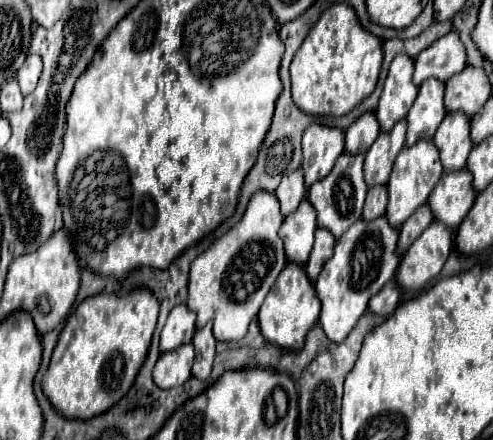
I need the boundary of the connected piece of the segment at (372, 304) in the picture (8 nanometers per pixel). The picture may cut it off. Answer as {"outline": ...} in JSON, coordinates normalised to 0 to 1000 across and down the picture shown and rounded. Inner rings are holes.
{"outline":[[[793,634],[765,670],[757,670],[748,680],[748,711],[761,711],[761,716],[793,716],[805,693],[809,693],[809,680],[813,680],[813,657],[809,648]]]}

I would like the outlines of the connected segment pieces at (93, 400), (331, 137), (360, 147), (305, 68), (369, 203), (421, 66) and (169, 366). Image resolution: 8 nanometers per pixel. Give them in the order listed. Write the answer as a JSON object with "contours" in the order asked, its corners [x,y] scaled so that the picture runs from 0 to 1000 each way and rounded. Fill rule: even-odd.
{"contours":[[[[270,657],[262,670],[241,675],[233,666],[201,666],[176,675],[152,711],[140,716],[132,730],[128,752],[120,757],[120,775],[112,784],[99,839],[83,861],[87,893],[103,911],[103,920],[132,948],[132,952],[160,952],[176,957],[221,934],[270,875],[306,784],[310,752],[318,743],[323,720],[323,684],[306,670],[302,657]]],[[[635,280],[615,307],[615,393],[619,425],[631,425],[639,411],[655,407],[680,361],[696,348],[696,298],[684,289],[663,289]]],[[[736,257],[704,298],[700,298],[700,348],[724,352],[744,348],[744,339],[757,330],[765,307],[773,302],[769,280],[757,257]]],[[[684,7],[655,25],[623,89],[590,139],[590,211],[598,239],[627,261],[704,261],[765,193],[777,139],[773,93],[728,61],[720,25],[704,7]]],[[[769,420],[769,425],[753,425],[744,434],[744,452],[740,452],[740,470],[736,470],[736,498],[753,502],[765,498],[769,489],[781,489],[785,475],[785,425]]],[[[915,70],[846,125],[838,189],[854,193],[874,175],[890,184],[907,184],[911,175],[931,166],[943,148],[947,148],[943,107],[931,89],[931,75]]],[[[391,784],[359,789],[355,798],[327,802],[314,839],[310,866],[323,884],[351,884],[367,880],[387,857],[387,825],[391,825]]]]}

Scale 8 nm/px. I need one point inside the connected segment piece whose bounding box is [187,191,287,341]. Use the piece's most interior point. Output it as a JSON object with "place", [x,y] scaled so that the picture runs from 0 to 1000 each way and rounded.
{"place":[462,641]}

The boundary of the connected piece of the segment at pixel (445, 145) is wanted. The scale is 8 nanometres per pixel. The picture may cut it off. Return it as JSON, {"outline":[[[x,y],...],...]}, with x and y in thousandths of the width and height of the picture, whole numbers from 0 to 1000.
{"outline":[[[907,257],[878,311],[878,325],[890,339],[890,361],[895,361],[895,375],[903,389],[939,384],[947,352],[959,339],[959,325],[951,311],[947,261]]]}

